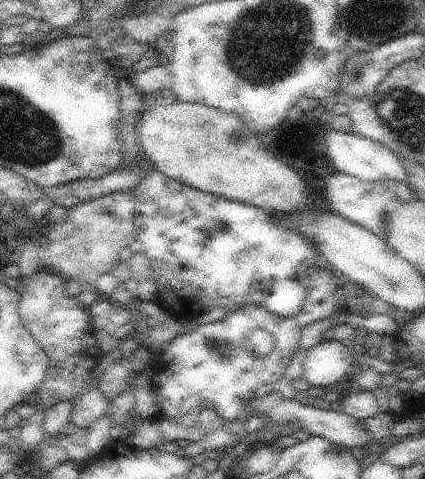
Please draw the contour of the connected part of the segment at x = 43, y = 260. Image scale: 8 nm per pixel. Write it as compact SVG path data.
M121 191L71 207L67 211L68 221L50 224L44 240L39 243L25 241L18 254L23 280L29 279L37 270L49 270L67 280L80 282L83 291L95 287L99 277L110 274L122 262L121 251L137 240L134 225L136 201L133 192Z

